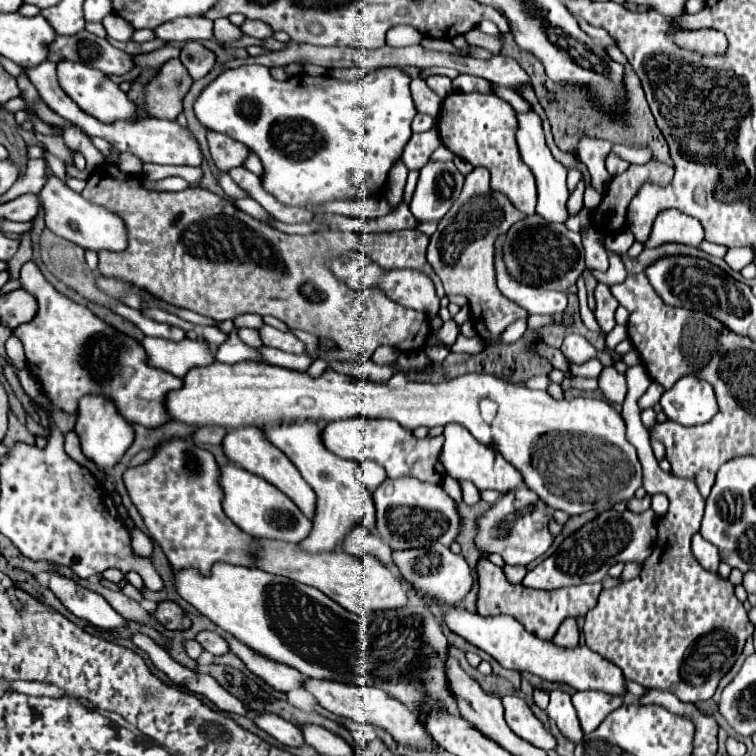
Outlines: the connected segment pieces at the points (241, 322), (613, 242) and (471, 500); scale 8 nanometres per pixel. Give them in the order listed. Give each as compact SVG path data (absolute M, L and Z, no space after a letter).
M238 316L238 320L234 320L234 324L236 324L236 328L262 328L264 326L264 322L262 322L262 318L260 316Z
M628 228L624 232L616 232L616 236L606 236L606 250L608 252L612 250L618 254L626 254L632 244L634 244L634 236L632 236L632 232L628 232Z
M460 480L458 482L460 484L460 488L462 488L462 500L468 504L468 506L474 506L478 500L480 500L480 492L476 490L476 486L472 484L472 482L468 482L468 480Z

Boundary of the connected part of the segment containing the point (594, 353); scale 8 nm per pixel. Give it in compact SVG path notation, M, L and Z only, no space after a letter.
M568 334L562 344L562 354L568 358L572 364L584 364L590 358L598 358L603 366L614 366L615 360L606 352L599 351L586 338L580 334Z

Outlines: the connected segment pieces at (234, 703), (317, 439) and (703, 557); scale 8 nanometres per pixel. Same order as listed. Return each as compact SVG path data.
M134 634L132 636L132 642L144 650L150 660L154 662L154 666L158 670L162 670L172 682L176 682L178 686L184 686L188 688L190 692L194 694L202 694L206 696L208 700L212 700L220 710L224 712L234 712L234 714L242 714L246 716L248 710L244 708L244 704L234 698L230 692L226 692L212 676L208 674L200 674L200 672L194 672L182 664L178 664L164 648L160 648L152 638L148 638L146 634Z
M298 420L278 426L260 426L270 444L280 448L290 462L300 470L302 478L314 488L318 496L314 526L310 536L300 542L306 552L334 552L344 536L356 526L364 524L374 530L374 504L372 494L360 480L360 464L332 454L322 442L322 426L314 420Z
M696 534L692 538L692 552L696 556L696 560L708 570L708 572L718 572L718 564L720 564L720 556L718 556L718 548L714 544L708 544L700 534Z

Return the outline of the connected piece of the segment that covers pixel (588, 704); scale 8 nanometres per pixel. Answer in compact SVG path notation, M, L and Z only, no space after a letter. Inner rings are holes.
M586 690L586 692L576 692L572 696L572 704L578 712L582 730L586 734L594 732L604 718L616 710L618 706L624 704L624 696L612 696L606 692L596 692L596 690Z

